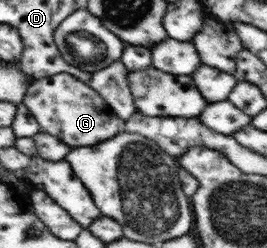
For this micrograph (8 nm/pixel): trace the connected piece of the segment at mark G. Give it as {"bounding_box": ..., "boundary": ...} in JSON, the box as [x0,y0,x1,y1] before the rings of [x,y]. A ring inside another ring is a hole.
{"bounding_box":[22,73,119,148],"boundary":[[[66,73],[33,80],[22,103],[36,118],[42,131],[59,138],[71,148],[93,146],[115,137],[119,132],[115,128],[117,118],[111,114],[112,110],[103,97],[85,83]]]}

